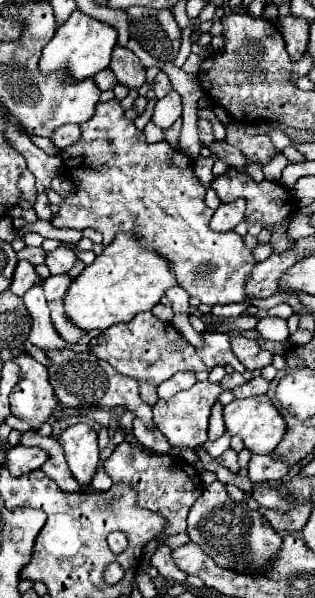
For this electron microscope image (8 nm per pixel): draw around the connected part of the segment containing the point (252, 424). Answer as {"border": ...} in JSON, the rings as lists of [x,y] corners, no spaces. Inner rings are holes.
{"border":[[[266,395],[234,399],[224,405],[224,423],[230,435],[242,437],[252,453],[272,453],[286,433],[286,423]]]}

